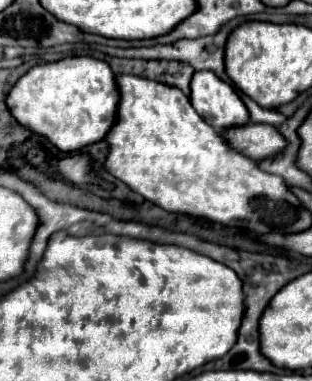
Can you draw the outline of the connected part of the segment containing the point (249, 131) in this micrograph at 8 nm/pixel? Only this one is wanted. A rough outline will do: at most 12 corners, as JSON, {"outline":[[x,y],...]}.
{"outline":[[247,123],[225,133],[253,161],[273,159],[287,141],[273,125]]}

